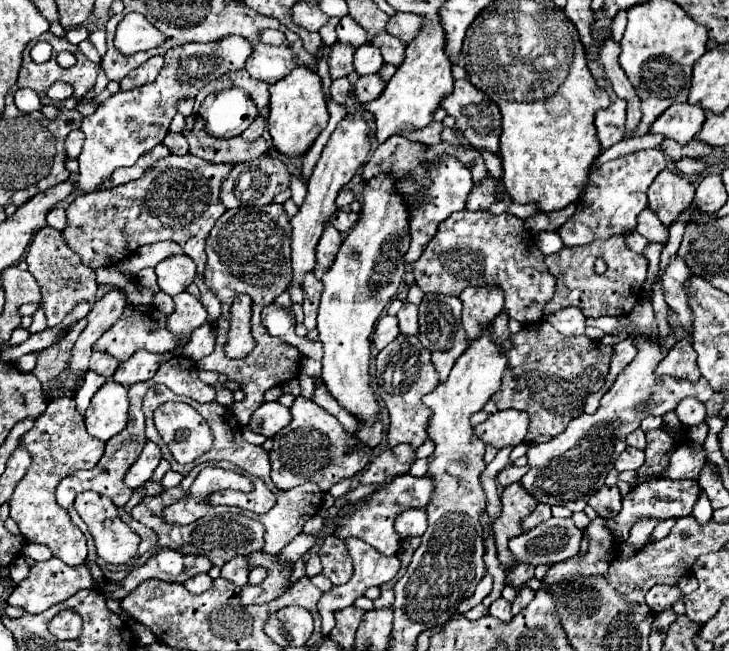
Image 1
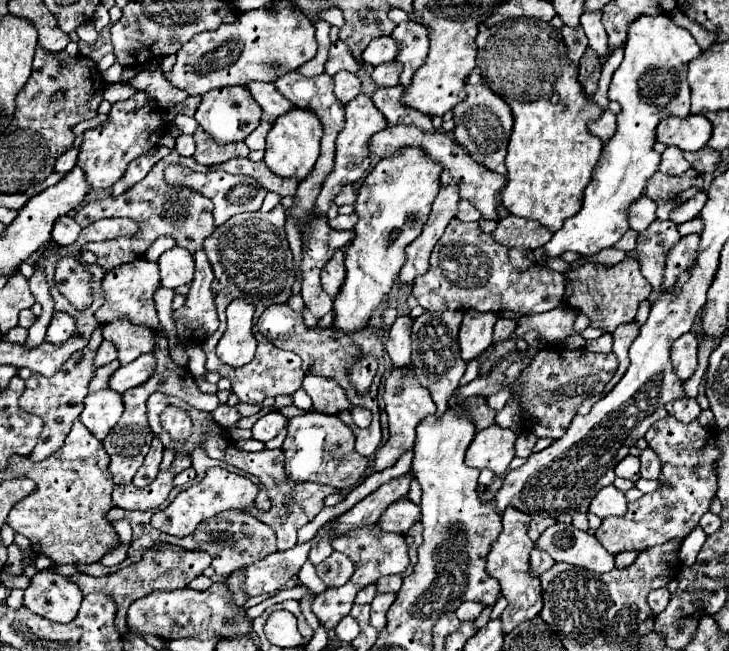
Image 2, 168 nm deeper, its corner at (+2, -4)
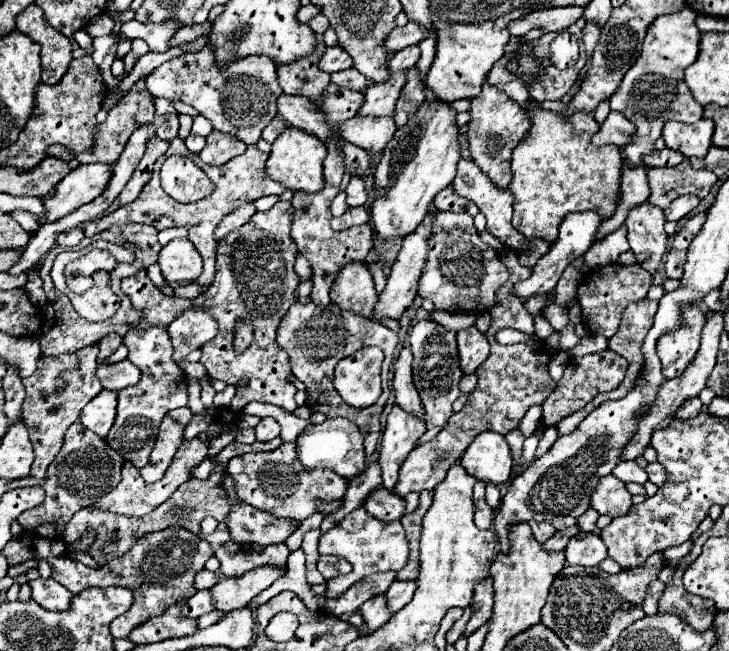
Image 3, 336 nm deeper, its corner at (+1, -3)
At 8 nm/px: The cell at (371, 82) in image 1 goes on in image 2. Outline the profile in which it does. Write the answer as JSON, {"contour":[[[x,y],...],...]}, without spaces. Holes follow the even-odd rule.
{"contour":[[[386,62],[386,64],[380,64],[374,68],[372,78],[374,78],[376,86],[396,86],[400,72],[402,72],[402,64]]]}

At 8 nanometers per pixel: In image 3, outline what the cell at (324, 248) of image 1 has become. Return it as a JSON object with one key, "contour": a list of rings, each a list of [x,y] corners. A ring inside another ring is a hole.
{"contour":[[[351,261],[339,269],[331,287],[331,301],[337,307],[361,317],[373,317],[377,299],[373,275],[367,263]]]}

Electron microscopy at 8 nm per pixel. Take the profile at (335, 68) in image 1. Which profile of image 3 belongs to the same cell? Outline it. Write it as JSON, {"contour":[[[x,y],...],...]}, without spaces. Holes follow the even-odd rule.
{"contour":[[[335,45],[335,47],[327,47],[323,59],[319,61],[319,67],[327,73],[335,73],[335,71],[343,71],[343,69],[351,69],[351,57],[347,51],[343,51],[343,47]]]}

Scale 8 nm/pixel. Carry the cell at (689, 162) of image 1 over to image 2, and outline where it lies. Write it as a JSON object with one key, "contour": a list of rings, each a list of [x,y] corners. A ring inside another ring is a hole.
{"contour":[[[668,146],[664,150],[660,166],[658,166],[660,172],[664,172],[664,174],[676,174],[676,176],[684,174],[688,168],[690,168],[690,164],[684,160],[684,154],[676,146]]]}

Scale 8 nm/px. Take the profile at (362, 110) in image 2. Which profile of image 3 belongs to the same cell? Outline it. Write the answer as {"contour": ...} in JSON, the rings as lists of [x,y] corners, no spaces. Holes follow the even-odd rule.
{"contour":[[[405,73],[391,75],[387,83],[375,83],[365,89],[365,101],[359,107],[359,117],[391,117],[395,111],[395,101],[399,99],[399,91],[405,85]]]}

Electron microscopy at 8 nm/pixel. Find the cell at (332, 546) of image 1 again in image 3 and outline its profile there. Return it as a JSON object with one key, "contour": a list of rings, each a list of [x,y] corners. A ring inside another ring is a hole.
{"contour":[[[321,555],[319,561],[317,561],[317,569],[319,569],[319,573],[329,581],[329,579],[333,579],[333,577],[347,575],[347,573],[351,571],[351,565],[349,565],[349,561],[345,561],[343,557]]]}

